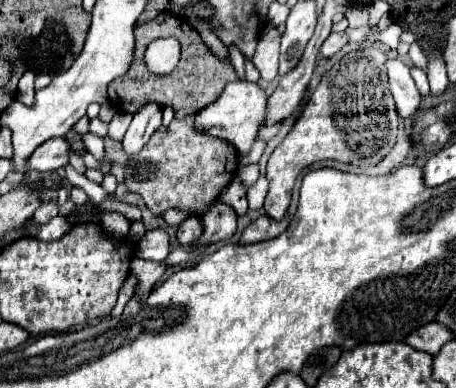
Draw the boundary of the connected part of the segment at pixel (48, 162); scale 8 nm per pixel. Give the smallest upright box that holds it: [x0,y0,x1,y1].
[28,138,72,172]

